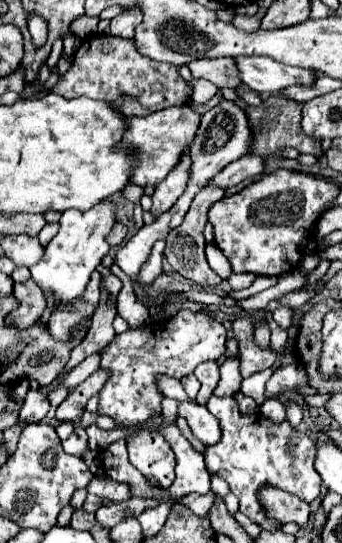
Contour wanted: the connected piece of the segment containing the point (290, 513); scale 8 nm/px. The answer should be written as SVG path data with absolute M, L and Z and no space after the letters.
M262 486L262 490L258 490L258 502L266 506L268 520L274 520L278 524L296 522L298 526L304 526L308 522L310 506L306 506L306 502L298 500L294 494L286 494L286 490Z

